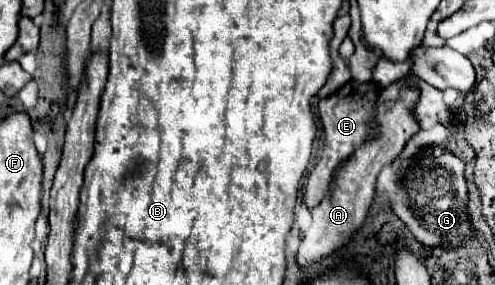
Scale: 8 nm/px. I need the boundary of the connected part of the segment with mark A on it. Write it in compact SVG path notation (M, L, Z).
M397 81L385 89L381 89L377 103L375 103L375 117L373 117L373 125L377 125L377 129L373 131L371 137L365 139L365 143L361 147L357 147L353 151L353 155L349 155L333 173L329 191L325 195L325 199L313 209L313 223L309 227L309 231L305 233L305 239L299 247L299 255L297 261L301 265L309 265L319 261L321 257L331 255L335 249L339 249L341 245L345 245L351 237L353 231L359 229L359 225L363 223L363 219L367 217L367 211L371 207L373 195L375 195L375 181L379 171L383 169L385 163L395 161L395 157L403 151L405 143L421 129L417 117L413 115L413 107L419 101L419 89L415 85L409 85L407 81Z

